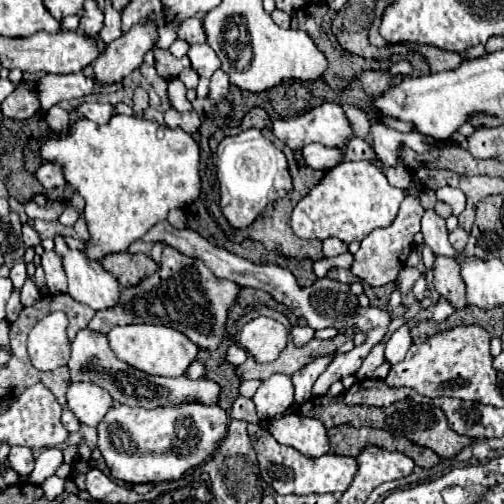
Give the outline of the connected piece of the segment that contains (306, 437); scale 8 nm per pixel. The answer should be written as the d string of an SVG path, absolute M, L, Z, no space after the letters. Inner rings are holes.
M289 414L273 422L269 432L275 436L277 442L297 448L309 458L319 458L331 452L327 430L315 418L301 418L297 414Z

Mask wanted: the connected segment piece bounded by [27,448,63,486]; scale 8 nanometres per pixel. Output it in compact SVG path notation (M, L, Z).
M47 448L39 458L35 458L35 468L27 476L27 482L41 486L49 476L55 474L55 470L61 466L61 462L63 462L63 452L59 448Z

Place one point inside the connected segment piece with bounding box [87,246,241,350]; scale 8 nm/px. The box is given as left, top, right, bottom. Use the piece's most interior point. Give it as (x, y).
(183, 294)

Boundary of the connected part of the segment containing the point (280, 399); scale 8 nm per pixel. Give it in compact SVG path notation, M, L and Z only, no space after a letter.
M273 374L255 392L253 402L257 406L259 420L269 420L283 414L293 404L293 384L285 374Z

